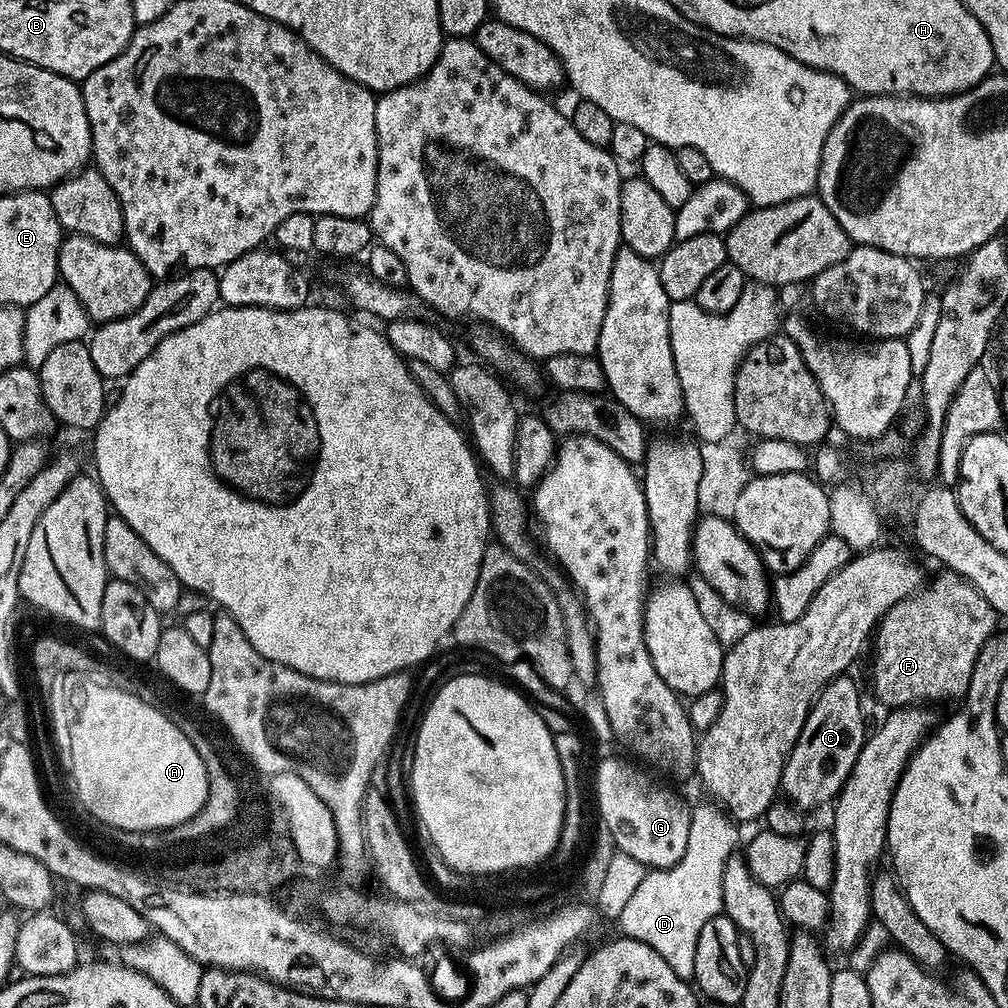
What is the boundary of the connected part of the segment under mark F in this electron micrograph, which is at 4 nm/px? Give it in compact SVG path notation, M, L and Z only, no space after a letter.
M940 570L936 577L929 579L927 583L921 587L919 592L908 596L902 602L898 602L889 612L887 612L880 620L879 625L874 633L874 644L876 640L876 653L872 656L872 692L876 695L876 700L880 704L885 704L885 709L907 708L909 706L920 706L924 700L956 700L968 695L968 687L970 686L970 674L974 670L974 662L980 653L980 647L986 642L986 638L990 638L993 632L998 628L998 617L995 610L990 606L990 602L986 602L986 598L982 598L982 594L978 594L975 586L964 579L963 576L954 574L947 570Z

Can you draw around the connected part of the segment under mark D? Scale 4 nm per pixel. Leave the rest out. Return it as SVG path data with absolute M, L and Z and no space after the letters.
M715 803L695 805L691 809L692 821L690 822L689 842L686 845L686 854L677 865L666 869L653 868L648 870L642 882L638 885L623 907L618 919L618 925L625 937L629 940L646 942L650 950L662 954L670 965L670 970L678 974L678 978L691 981L694 977L694 950L698 950L698 934L702 934L702 926L710 922L710 918L721 915L724 899L722 898L722 874L724 864L729 856L737 851L736 843L740 840L737 821L725 814Z

